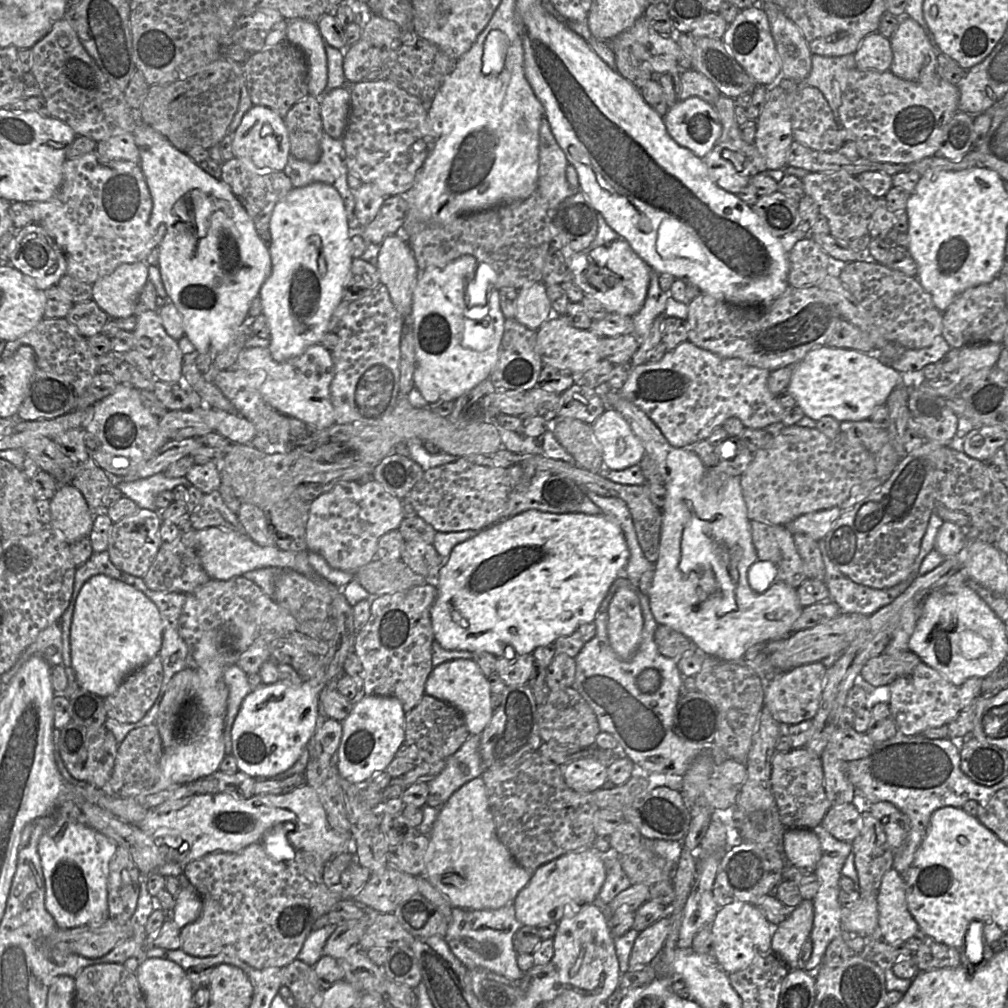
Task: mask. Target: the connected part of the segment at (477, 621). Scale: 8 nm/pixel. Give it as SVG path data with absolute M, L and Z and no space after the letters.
M528 510L516 516L503 519L479 531L474 537L457 544L449 558L441 566L433 582L436 584L437 597L431 608L431 621L434 639L447 650L488 651L497 657L513 658L517 655L532 653L537 647L554 643L561 636L575 632L582 624L595 620L601 602L610 586L623 573L629 558L629 548L620 526L603 514L587 515L580 512L548 513Z

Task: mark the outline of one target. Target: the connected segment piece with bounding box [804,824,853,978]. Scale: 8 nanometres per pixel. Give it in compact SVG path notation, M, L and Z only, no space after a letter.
M821 824L817 825L812 830L819 838L822 856L815 869L815 874L817 875L819 881L819 889L812 900L814 905L814 920L810 932L810 937L813 943L812 953L804 965L804 969L806 971L812 970L809 974L816 978L819 968L823 964L824 954L828 945L832 940L845 932L842 927L842 912L838 901L838 894L841 889L839 886L839 879L842 875L841 871L843 865L853 849L851 842L836 839Z

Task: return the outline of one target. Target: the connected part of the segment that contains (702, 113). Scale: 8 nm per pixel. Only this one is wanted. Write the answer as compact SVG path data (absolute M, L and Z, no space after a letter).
M698 97L678 101L663 119L674 141L701 159L717 144L722 132L714 106Z

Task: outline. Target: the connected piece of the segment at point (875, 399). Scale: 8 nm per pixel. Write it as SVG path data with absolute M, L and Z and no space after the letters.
M823 345L809 351L806 356L793 366L793 373L787 391L795 398L805 415L815 421L825 416L834 417L839 422L861 421L871 417L874 410L886 404L892 391L904 383L903 374L878 358L858 350L833 348Z

